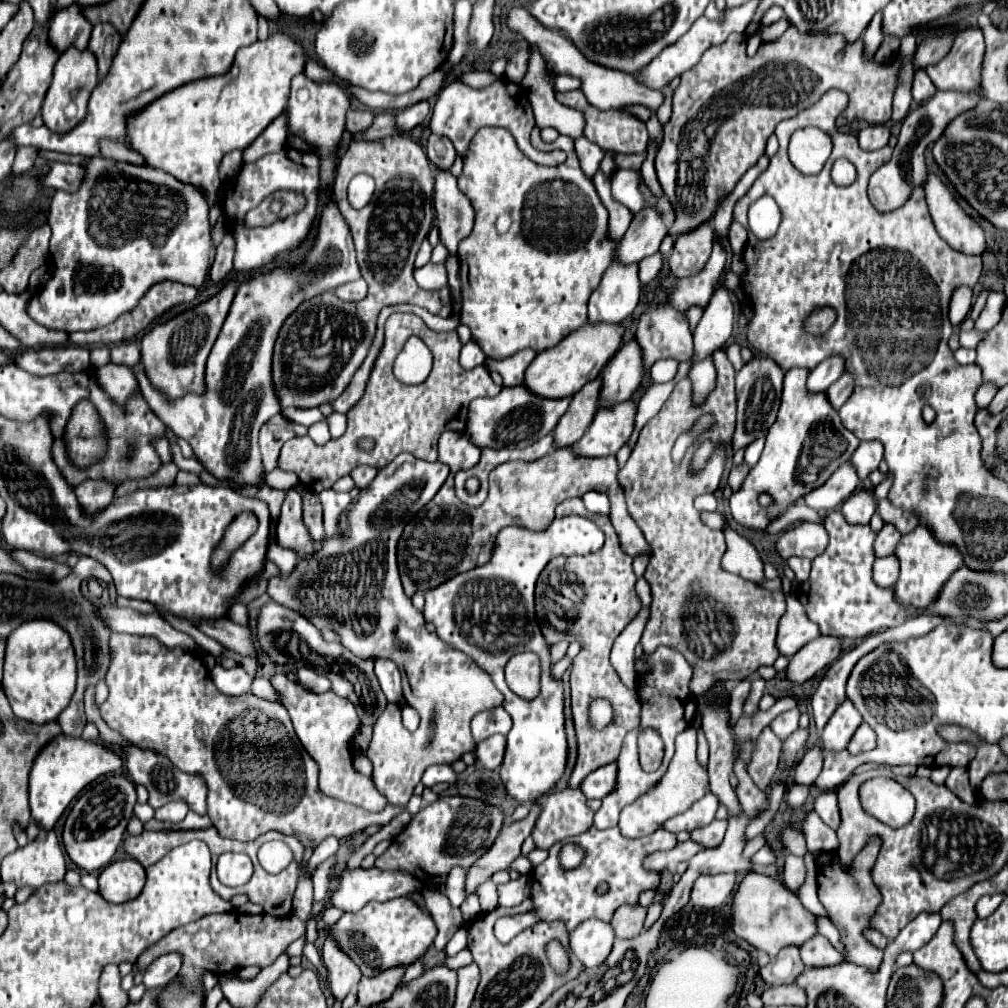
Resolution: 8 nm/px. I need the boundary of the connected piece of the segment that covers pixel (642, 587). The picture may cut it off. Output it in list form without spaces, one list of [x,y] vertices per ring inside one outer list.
[[[638,578],[636,582],[636,594],[642,602],[642,608],[648,608],[652,604],[652,596],[650,596],[650,586],[644,582],[644,578]]]

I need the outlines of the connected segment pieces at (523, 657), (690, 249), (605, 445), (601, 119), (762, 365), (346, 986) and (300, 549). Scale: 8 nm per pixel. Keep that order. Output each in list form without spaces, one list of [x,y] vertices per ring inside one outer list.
[[[518,654],[505,667],[505,679],[510,690],[524,700],[534,700],[540,694],[540,660],[536,654]]]
[[[706,222],[706,226],[700,226],[694,230],[694,234],[682,234],[674,242],[674,250],[668,258],[668,266],[674,276],[686,278],[690,274],[696,274],[706,264],[706,258],[710,258],[712,250],[712,226]]]
[[[632,400],[614,406],[614,410],[600,410],[586,434],[572,446],[572,454],[582,458],[614,456],[632,434],[634,414],[636,404]]]
[[[572,90],[572,92],[556,92],[558,102],[570,106],[570,108],[578,108],[586,114],[586,130],[584,136],[590,142],[596,142],[602,150],[614,150],[618,154],[640,154],[646,150],[648,146],[648,130],[646,124],[638,118],[634,118],[632,114],[626,114],[622,110],[594,110],[594,106],[590,106],[582,94],[582,90]]]
[[[754,358],[748,362],[740,372],[736,372],[736,400],[738,400],[738,420],[736,420],[736,432],[732,436],[732,450],[742,450],[756,438],[764,438],[768,434],[768,428],[774,424],[780,398],[782,398],[782,380],[784,370],[774,364],[770,358]]]
[[[328,936],[328,940],[324,942],[324,952],[322,952],[322,960],[324,966],[328,968],[328,982],[330,982],[330,990],[334,994],[336,1000],[344,1000],[344,996],[360,982],[362,974],[358,970],[358,966],[352,962],[352,958],[348,954],[344,954],[338,946],[338,942],[334,938]]]
[[[286,490],[286,498],[282,502],[282,512],[278,518],[276,534],[278,544],[284,548],[294,548],[300,558],[314,552],[314,542],[308,536],[308,530],[302,522],[302,500],[296,490]]]

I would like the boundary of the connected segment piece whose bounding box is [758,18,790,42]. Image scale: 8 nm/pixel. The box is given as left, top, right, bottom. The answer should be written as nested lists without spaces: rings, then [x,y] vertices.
[[[782,18],[782,20],[778,20],[778,22],[770,24],[770,26],[760,26],[758,32],[760,32],[762,42],[774,42],[774,40],[778,40],[778,38],[782,36],[782,32],[784,32],[788,26],[790,26],[788,20]]]

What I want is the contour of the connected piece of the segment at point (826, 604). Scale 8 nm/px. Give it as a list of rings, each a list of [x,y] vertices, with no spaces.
[[[832,510],[828,514],[824,528],[830,534],[830,544],[818,558],[812,560],[812,572],[810,572],[810,578],[808,578],[808,594],[804,592],[804,596],[806,596],[804,608],[808,608],[808,618],[814,624],[818,624],[820,632],[824,636],[838,636],[838,638],[862,638],[866,634],[898,626],[898,624],[902,624],[904,618],[912,616],[910,610],[902,610],[902,606],[898,606],[898,602],[894,602],[892,588],[890,590],[878,590],[878,586],[874,586],[874,582],[870,580],[872,564],[874,564],[872,544],[874,544],[874,538],[876,538],[872,528],[848,524],[844,520],[844,516],[840,514],[840,510]]]

